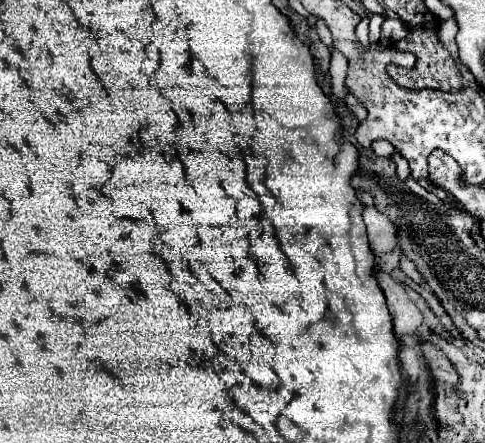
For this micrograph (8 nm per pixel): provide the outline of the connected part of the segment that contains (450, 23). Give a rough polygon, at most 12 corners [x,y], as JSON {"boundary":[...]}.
{"boundary":[[447,20],[439,26],[439,40],[457,58],[455,20]]}

